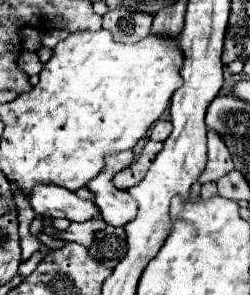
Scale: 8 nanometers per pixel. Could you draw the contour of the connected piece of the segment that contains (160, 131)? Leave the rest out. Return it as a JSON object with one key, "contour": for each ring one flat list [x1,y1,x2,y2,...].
{"contour":[[158,120,154,126,152,126,152,132,150,132,150,140,156,140,156,142,164,142,172,132,172,124,168,120]]}

